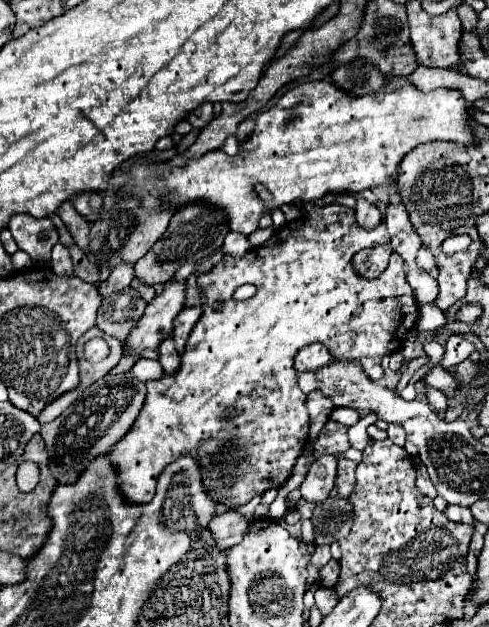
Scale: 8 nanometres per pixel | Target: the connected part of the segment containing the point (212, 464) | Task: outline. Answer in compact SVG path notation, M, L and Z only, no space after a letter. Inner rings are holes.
M338 204L322 206L288 222L276 230L270 240L248 250L244 256L224 256L212 270L198 276L204 312L188 336L180 370L176 370L176 374L164 372L162 378L146 382L148 396L134 426L108 452L108 460L116 466L116 484L126 502L150 502L164 468L184 454L190 454L202 466L206 492L214 502L224 504L224 508L246 504L270 488L280 488L290 478L308 442L310 414L306 394L300 390L296 378L292 378L294 356L308 344L326 344L334 358L360 362L370 380L382 378L384 370L380 360L402 348L406 334L418 320L418 306L404 278L404 260L400 254L392 254L388 268L376 280L364 280L352 270L350 262L358 250L390 244L384 222L368 232L356 224L354 218L352 208ZM242 284L254 284L258 292L244 302L236 302L232 294ZM216 300L224 302L220 312L212 308ZM224 462L236 464L238 472L222 472Z

